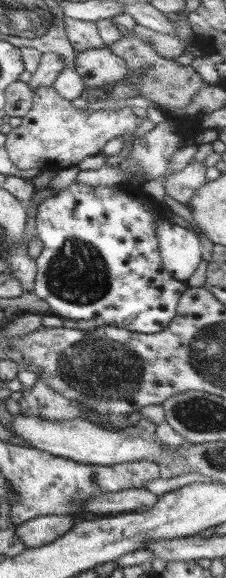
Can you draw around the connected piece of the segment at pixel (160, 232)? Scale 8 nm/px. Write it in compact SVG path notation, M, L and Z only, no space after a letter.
M154 214L156 241L164 269L170 275L186 283L188 277L200 263L198 237L187 229Z

